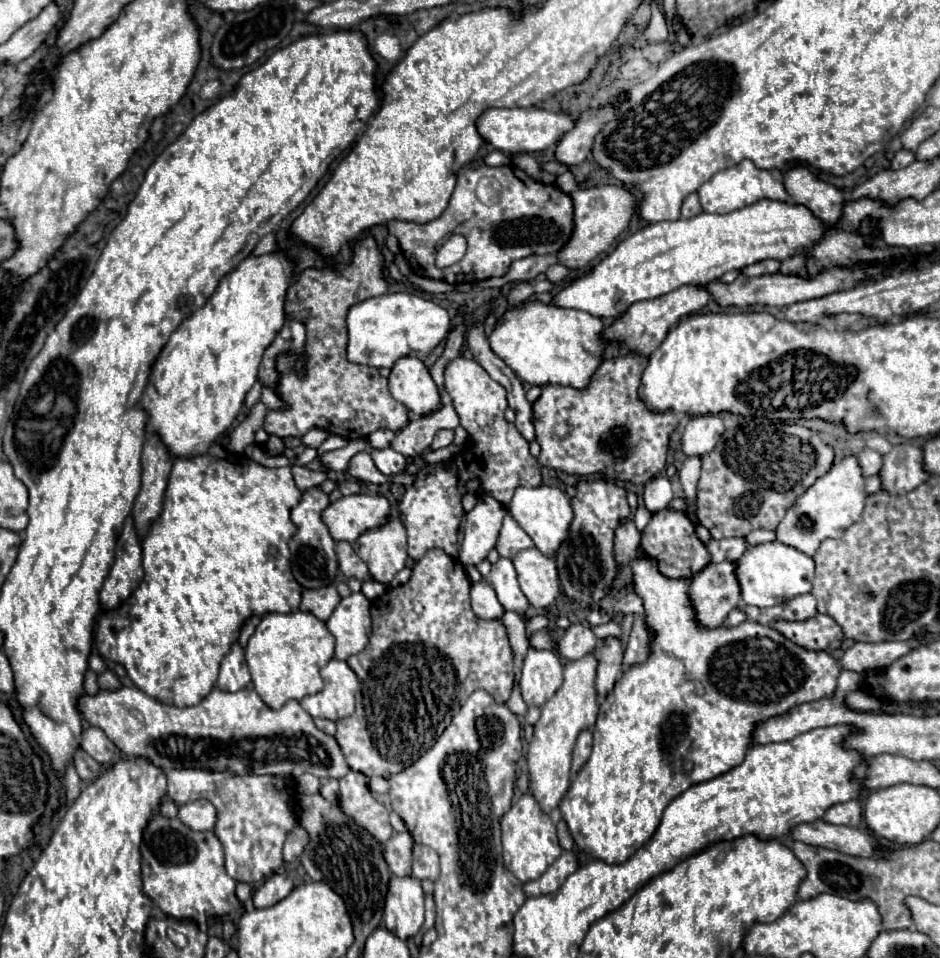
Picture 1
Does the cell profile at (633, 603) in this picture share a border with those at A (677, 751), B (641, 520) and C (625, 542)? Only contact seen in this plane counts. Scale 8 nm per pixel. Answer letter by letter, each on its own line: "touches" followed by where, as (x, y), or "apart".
A: touches (642, 600)
B: apart
C: apart

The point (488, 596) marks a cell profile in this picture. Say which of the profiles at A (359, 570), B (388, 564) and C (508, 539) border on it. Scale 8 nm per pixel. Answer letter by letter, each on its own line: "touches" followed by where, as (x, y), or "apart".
A: apart
B: apart
C: apart

